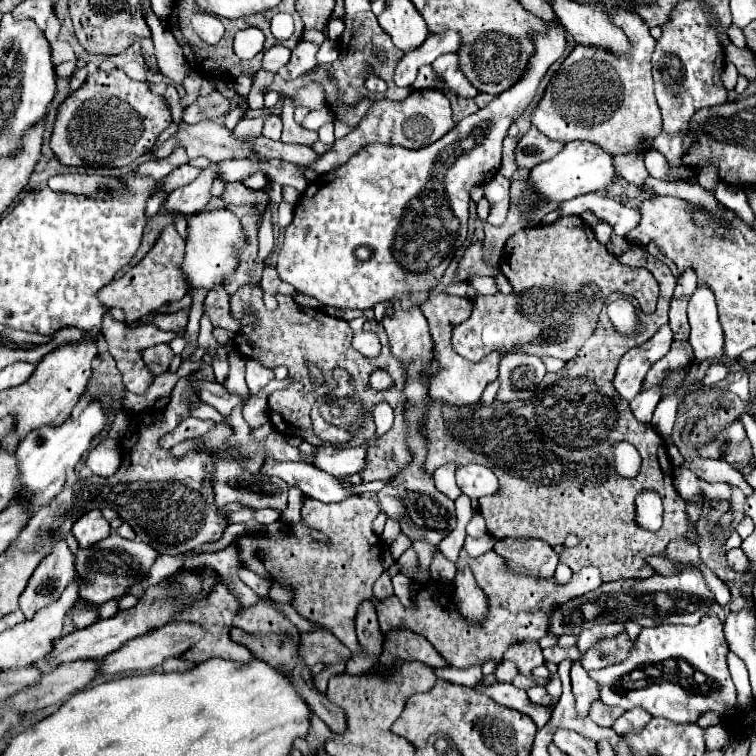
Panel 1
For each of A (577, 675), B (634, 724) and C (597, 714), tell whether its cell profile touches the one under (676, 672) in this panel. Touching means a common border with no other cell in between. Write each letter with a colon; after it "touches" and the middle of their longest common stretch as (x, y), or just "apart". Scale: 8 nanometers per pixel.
A: touches (594, 682)
B: touches (642, 707)
C: touches (611, 705)

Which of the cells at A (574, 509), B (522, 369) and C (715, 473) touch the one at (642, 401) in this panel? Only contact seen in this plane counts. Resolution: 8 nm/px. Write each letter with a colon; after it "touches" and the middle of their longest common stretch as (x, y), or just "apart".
A: touches (635, 417)
B: apart
C: apart

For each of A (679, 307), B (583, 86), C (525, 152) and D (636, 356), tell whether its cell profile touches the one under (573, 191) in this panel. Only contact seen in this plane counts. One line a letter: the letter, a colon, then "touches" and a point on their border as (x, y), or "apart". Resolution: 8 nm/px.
A: apart
B: touches (594, 143)
C: touches (548, 159)
D: apart

